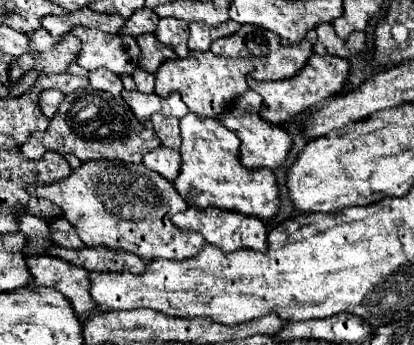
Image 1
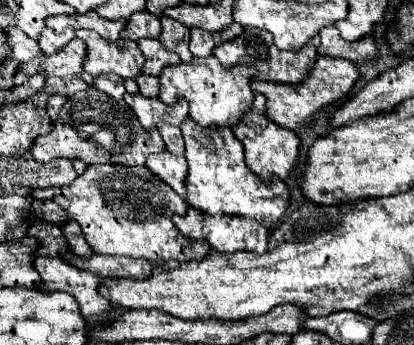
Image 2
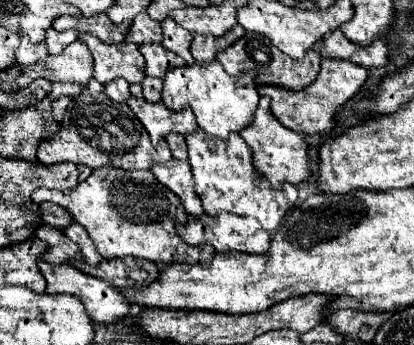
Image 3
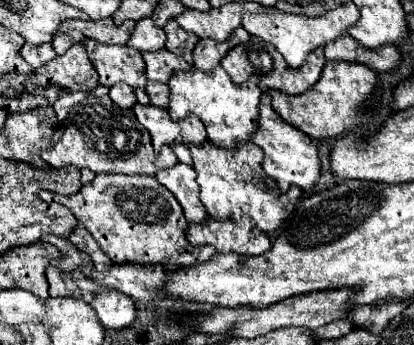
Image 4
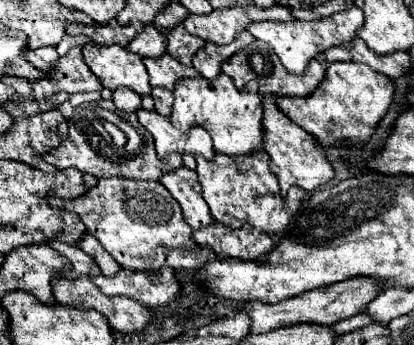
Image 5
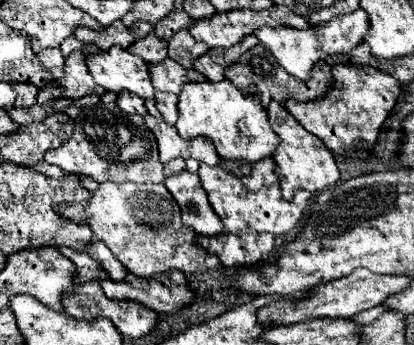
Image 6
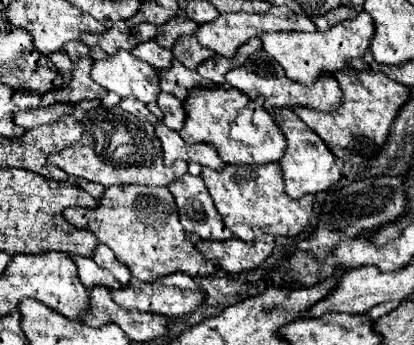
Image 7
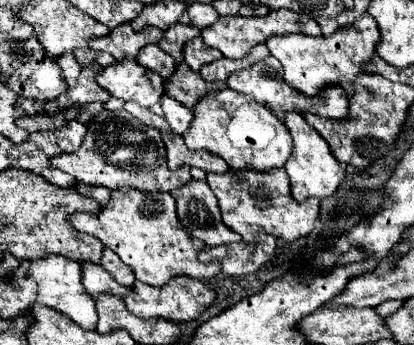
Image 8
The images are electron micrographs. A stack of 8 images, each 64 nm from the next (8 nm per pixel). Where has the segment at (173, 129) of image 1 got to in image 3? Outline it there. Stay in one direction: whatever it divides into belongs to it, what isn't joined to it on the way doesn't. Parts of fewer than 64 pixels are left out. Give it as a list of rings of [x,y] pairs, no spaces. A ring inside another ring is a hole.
[[[176,134],[176,136],[168,136],[166,142],[168,142],[168,146],[170,146],[170,150],[172,150],[172,156],[174,156],[176,160],[188,160],[184,136],[178,136],[178,134]]]

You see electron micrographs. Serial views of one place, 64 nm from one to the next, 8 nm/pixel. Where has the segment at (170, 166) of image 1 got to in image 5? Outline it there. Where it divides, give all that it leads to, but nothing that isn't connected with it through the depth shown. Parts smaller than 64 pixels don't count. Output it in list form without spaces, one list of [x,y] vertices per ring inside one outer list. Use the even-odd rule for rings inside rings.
[[[182,166],[174,172],[164,174],[160,178],[160,184],[164,184],[166,190],[180,202],[184,220],[192,226],[192,230],[202,230],[214,224],[214,216],[210,214],[210,208],[202,198],[202,188],[196,172]]]

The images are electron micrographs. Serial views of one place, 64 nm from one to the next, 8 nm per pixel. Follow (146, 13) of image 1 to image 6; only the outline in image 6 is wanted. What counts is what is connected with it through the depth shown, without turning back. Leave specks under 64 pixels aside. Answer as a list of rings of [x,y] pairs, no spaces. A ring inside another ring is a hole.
[[[154,34],[152,36],[146,36],[144,40],[132,44],[132,48],[128,52],[140,56],[142,60],[146,60],[148,64],[158,64],[162,62],[166,56],[168,56],[168,48],[166,48],[168,42],[156,38]]]

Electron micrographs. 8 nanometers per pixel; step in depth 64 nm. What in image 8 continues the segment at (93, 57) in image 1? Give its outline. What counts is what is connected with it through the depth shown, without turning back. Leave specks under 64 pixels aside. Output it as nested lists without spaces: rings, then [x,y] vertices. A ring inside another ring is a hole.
[[[136,60],[116,62],[98,72],[96,82],[114,98],[134,100],[142,108],[150,108],[164,94],[164,80],[152,72],[144,72]]]

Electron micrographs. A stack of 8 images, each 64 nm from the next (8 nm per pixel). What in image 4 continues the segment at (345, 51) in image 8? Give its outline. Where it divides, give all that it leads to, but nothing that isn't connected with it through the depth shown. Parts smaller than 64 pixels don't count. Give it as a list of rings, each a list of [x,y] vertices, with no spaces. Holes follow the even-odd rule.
[[[346,2],[346,4],[342,4],[342,6],[334,8],[334,10],[328,10],[322,16],[314,16],[314,18],[288,14],[288,12],[280,12],[280,10],[272,8],[272,12],[268,12],[268,14],[246,16],[242,26],[252,36],[258,36],[258,38],[270,42],[284,56],[286,64],[296,70],[296,68],[300,68],[304,64],[304,60],[306,60],[306,56],[310,52],[314,52],[316,48],[324,48],[328,42],[334,42],[342,34],[348,34],[348,28],[352,28],[358,20],[360,20],[358,8],[352,2]]]

